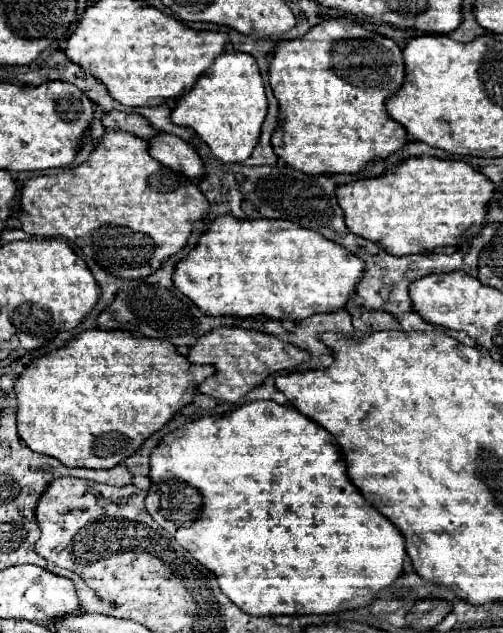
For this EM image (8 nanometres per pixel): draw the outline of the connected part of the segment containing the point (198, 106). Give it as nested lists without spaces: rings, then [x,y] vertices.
[[[226,50],[208,70],[202,72],[192,90],[178,100],[170,118],[176,126],[192,128],[222,162],[244,162],[258,144],[266,110],[268,100],[254,56],[238,50]]]

